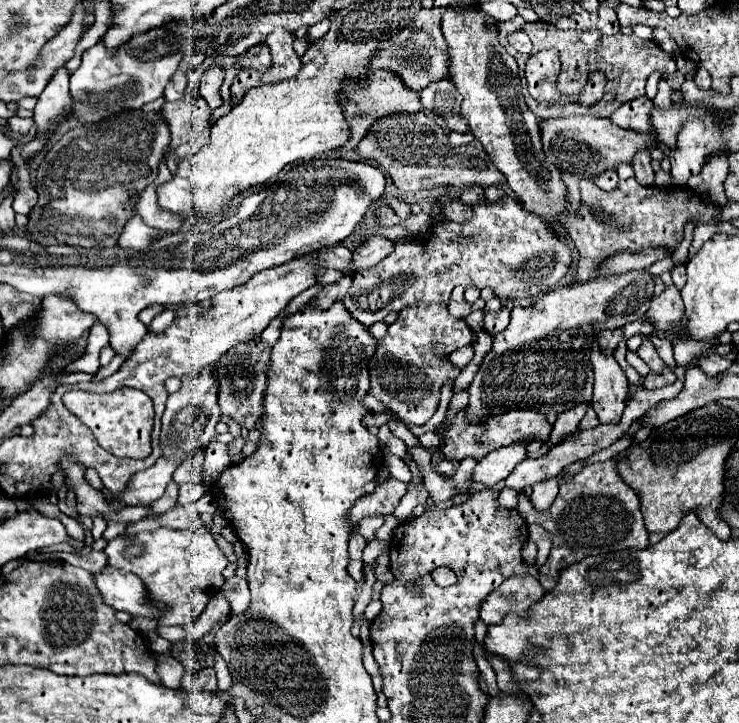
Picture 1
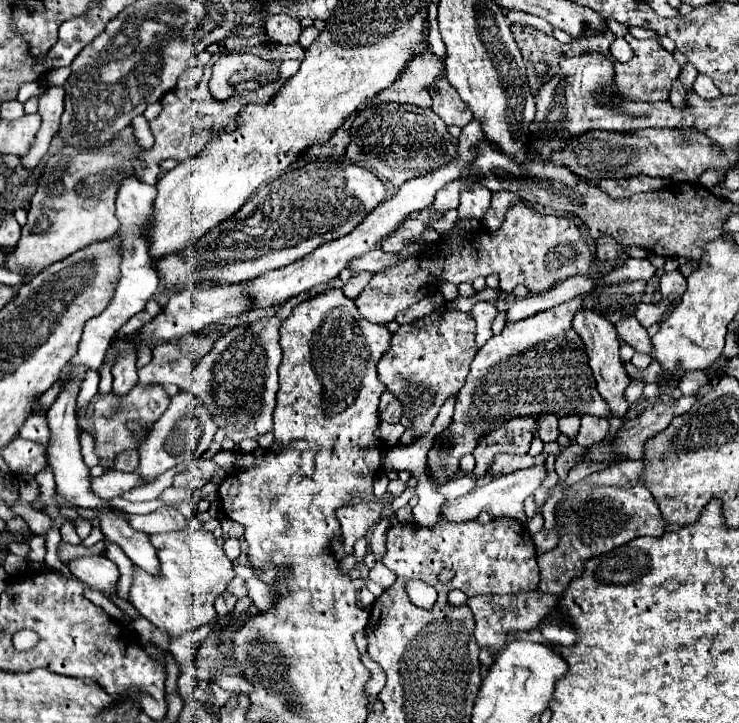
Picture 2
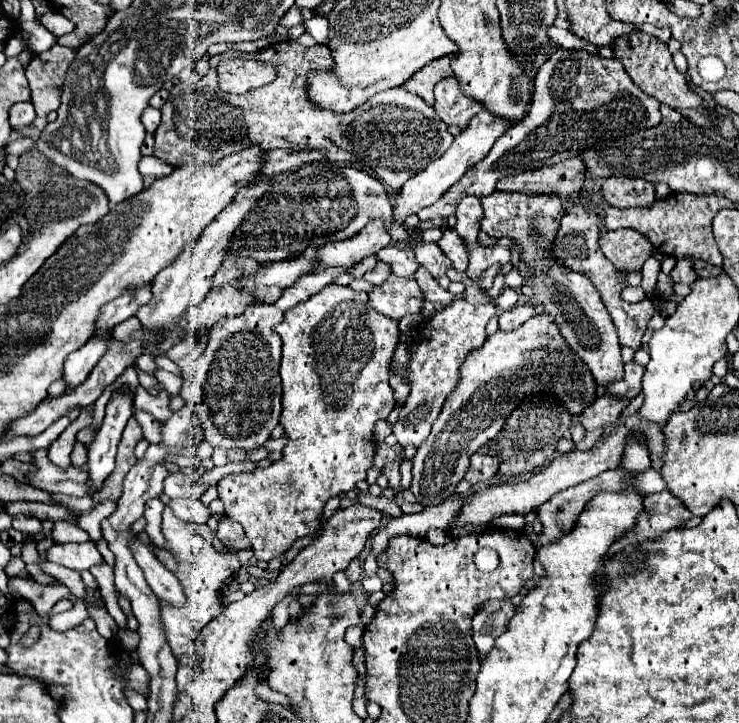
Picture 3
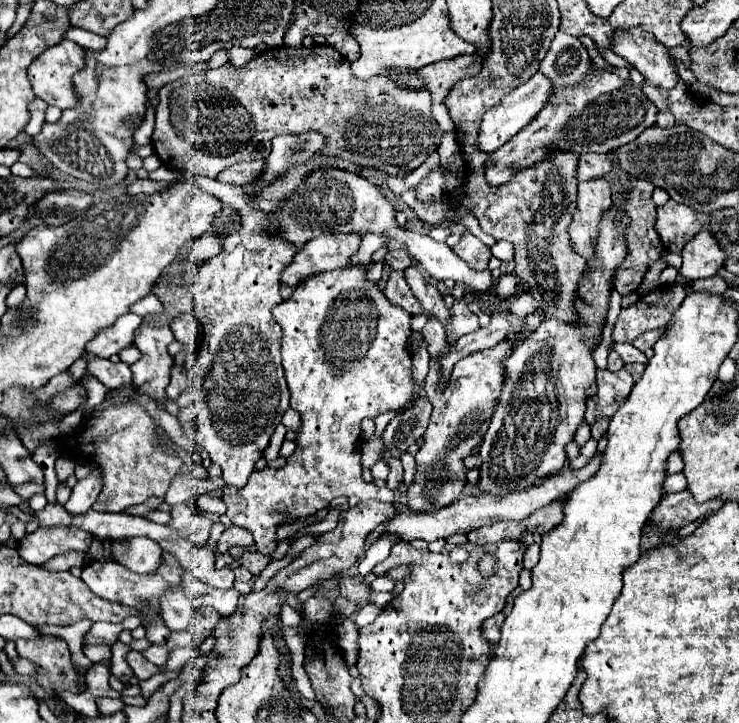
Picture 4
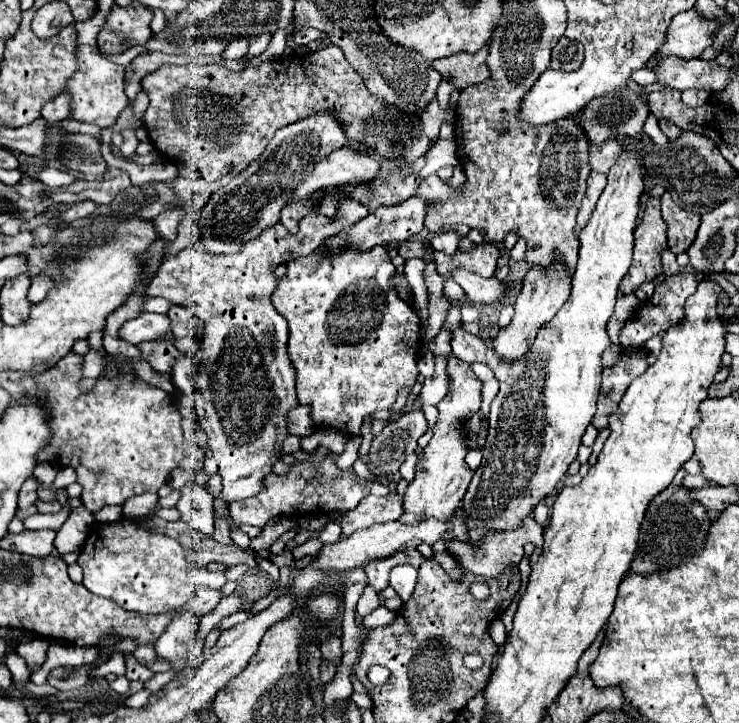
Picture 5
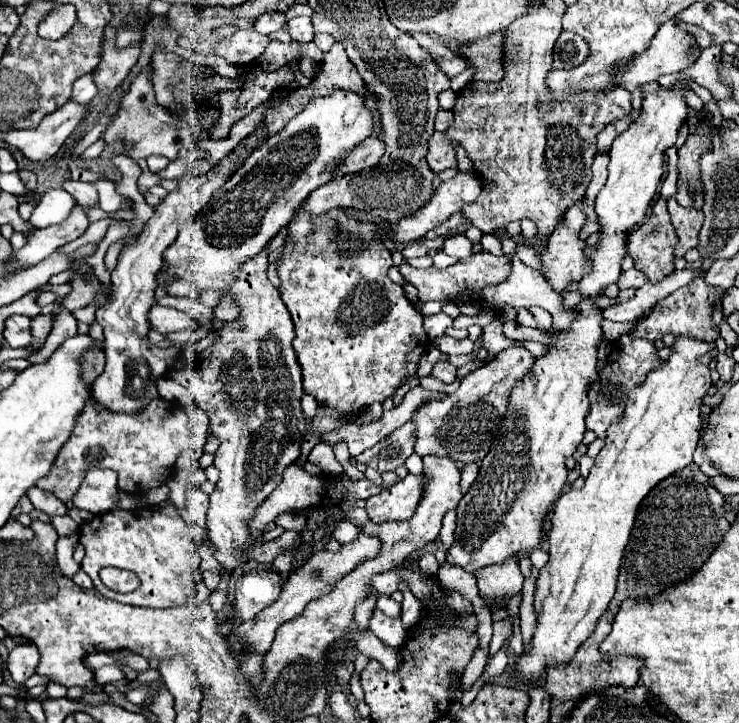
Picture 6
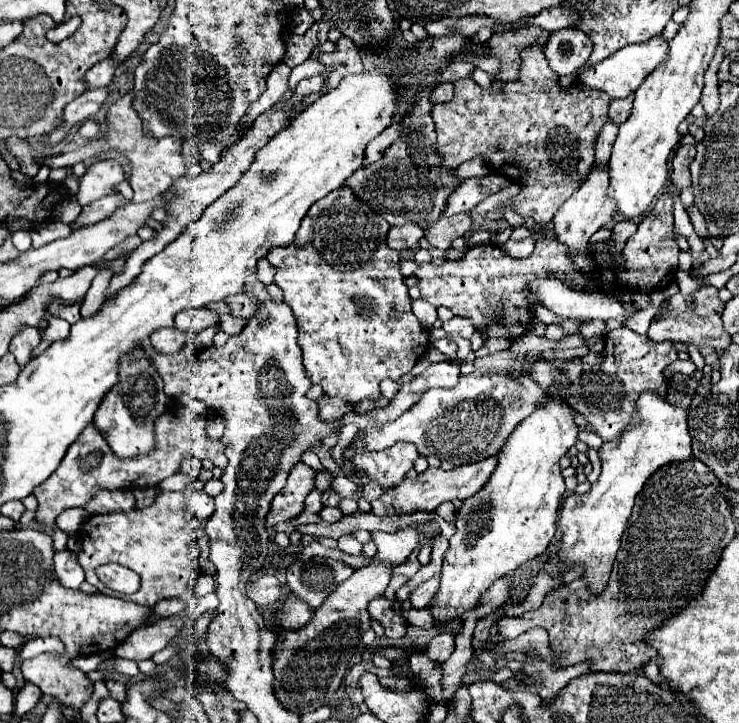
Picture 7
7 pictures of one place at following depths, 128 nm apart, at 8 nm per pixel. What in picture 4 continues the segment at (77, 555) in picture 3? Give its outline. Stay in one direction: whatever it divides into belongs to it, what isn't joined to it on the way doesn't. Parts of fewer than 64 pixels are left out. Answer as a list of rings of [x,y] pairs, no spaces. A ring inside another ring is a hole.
[[[38,528],[20,540],[18,554],[30,564],[44,564],[46,560],[64,552],[86,552],[92,534],[76,528]]]

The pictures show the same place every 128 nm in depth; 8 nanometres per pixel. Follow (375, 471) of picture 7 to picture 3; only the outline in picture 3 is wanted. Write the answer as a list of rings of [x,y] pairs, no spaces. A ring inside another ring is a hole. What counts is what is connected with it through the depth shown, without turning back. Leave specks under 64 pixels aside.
[[[450,268],[448,276],[452,282],[464,282],[465,297],[469,302],[456,300],[454,304],[438,312],[434,318],[424,320],[418,326],[418,340],[414,340],[408,348],[410,364],[406,370],[406,380],[410,384],[410,394],[400,412],[400,420],[392,428],[394,436],[402,446],[418,448],[424,442],[424,438],[428,438],[430,428],[444,406],[446,396],[456,388],[460,380],[460,364],[464,362],[464,356],[468,356],[468,352],[484,344],[486,322],[498,312],[496,302],[489,300],[489,297],[472,282],[472,278],[466,272]],[[470,302],[486,304],[470,304]]]

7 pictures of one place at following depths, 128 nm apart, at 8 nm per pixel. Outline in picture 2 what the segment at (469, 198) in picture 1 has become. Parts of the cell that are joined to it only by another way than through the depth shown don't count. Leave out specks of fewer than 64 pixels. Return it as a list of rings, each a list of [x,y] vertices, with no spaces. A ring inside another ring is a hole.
[[[474,184],[472,188],[464,188],[460,192],[460,206],[458,206],[458,216],[460,218],[482,218],[486,210],[490,208],[490,190],[484,186]]]

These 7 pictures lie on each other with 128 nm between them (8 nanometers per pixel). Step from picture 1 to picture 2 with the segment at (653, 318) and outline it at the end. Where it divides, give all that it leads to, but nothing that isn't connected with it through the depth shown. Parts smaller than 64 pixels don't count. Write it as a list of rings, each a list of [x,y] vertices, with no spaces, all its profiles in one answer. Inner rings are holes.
[[[678,270],[668,272],[660,278],[660,294],[662,294],[662,298],[670,300],[670,306],[678,304],[684,290],[686,290],[686,278]]]

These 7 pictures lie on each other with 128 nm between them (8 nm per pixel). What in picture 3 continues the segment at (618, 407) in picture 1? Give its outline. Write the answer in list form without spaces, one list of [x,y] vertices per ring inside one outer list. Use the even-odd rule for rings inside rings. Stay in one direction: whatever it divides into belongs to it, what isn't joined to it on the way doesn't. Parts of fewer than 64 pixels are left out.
[[[494,192],[482,198],[484,218],[482,230],[499,239],[500,236],[512,236],[524,248],[524,262],[536,270],[534,282],[528,284],[530,298],[542,306],[548,314],[554,316],[562,336],[570,348],[582,356],[588,370],[600,386],[608,386],[624,378],[624,364],[620,358],[618,334],[612,318],[608,316],[606,306],[600,300],[594,284],[582,274],[574,274],[552,258],[550,242],[556,236],[556,226],[562,218],[562,200],[558,196],[524,196],[518,192]]]

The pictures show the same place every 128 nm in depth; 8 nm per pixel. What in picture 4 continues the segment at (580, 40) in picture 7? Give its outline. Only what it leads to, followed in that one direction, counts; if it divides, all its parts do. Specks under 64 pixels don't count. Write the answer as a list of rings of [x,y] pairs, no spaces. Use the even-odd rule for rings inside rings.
[[[558,32],[546,58],[540,62],[540,72],[556,84],[556,96],[544,104],[540,116],[536,116],[532,124],[524,126],[504,146],[490,154],[484,172],[490,186],[506,184],[512,180],[514,172],[546,160],[552,152],[612,152],[628,144],[628,140],[636,140],[638,134],[656,124],[658,108],[644,96],[642,88],[634,86],[630,78],[620,78],[608,68],[596,66],[576,36]]]

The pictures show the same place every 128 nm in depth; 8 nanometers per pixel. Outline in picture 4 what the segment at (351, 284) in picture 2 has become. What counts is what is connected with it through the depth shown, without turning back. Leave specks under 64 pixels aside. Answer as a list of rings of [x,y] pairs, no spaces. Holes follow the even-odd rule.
[[[398,248],[398,250],[390,250],[384,258],[384,262],[392,268],[392,270],[406,270],[412,264],[412,258],[408,256],[406,250]]]

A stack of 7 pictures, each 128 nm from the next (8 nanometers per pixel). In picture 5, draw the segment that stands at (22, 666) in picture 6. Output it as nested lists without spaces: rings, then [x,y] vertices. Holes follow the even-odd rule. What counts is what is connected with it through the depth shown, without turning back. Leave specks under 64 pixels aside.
[[[34,638],[28,642],[22,642],[16,646],[16,652],[28,662],[28,666],[40,666],[46,662],[46,654],[48,654],[48,640],[44,638]]]

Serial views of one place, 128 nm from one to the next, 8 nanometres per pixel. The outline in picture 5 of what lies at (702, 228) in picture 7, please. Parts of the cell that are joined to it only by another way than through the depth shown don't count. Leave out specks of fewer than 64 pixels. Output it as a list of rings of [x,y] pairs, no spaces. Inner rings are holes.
[[[666,192],[666,198],[662,202],[662,218],[668,224],[668,248],[674,254],[686,252],[686,248],[694,242],[698,226],[700,226],[700,216],[694,212],[686,212],[678,208],[672,198]]]

